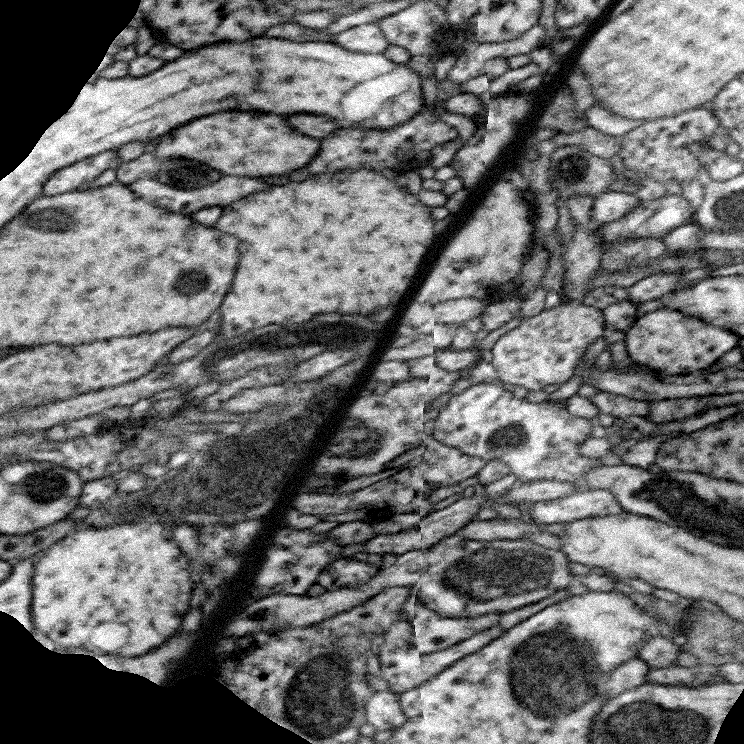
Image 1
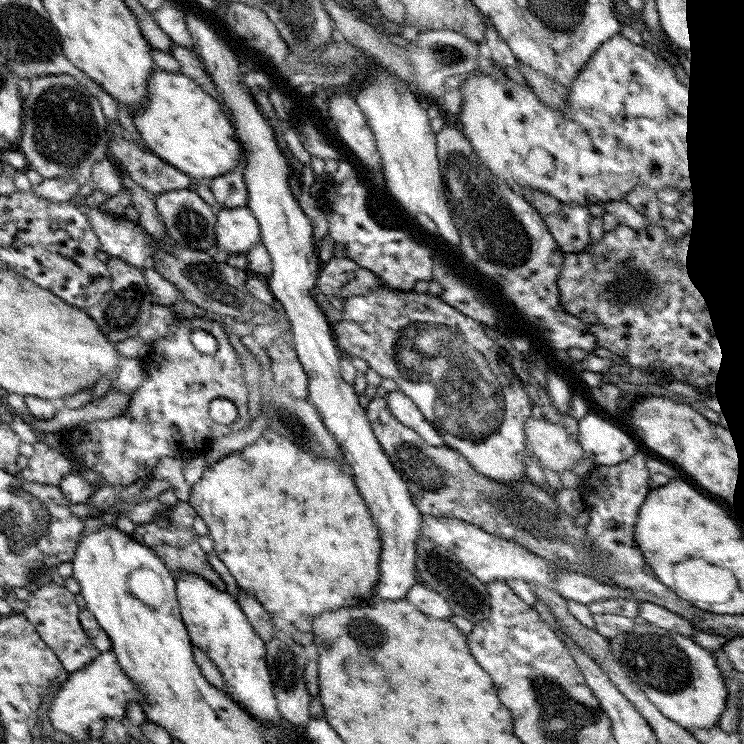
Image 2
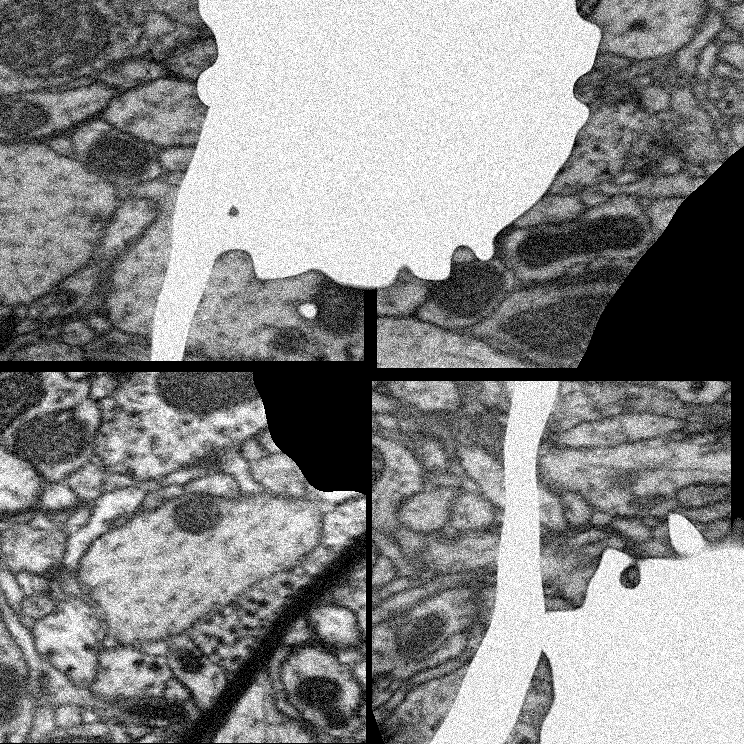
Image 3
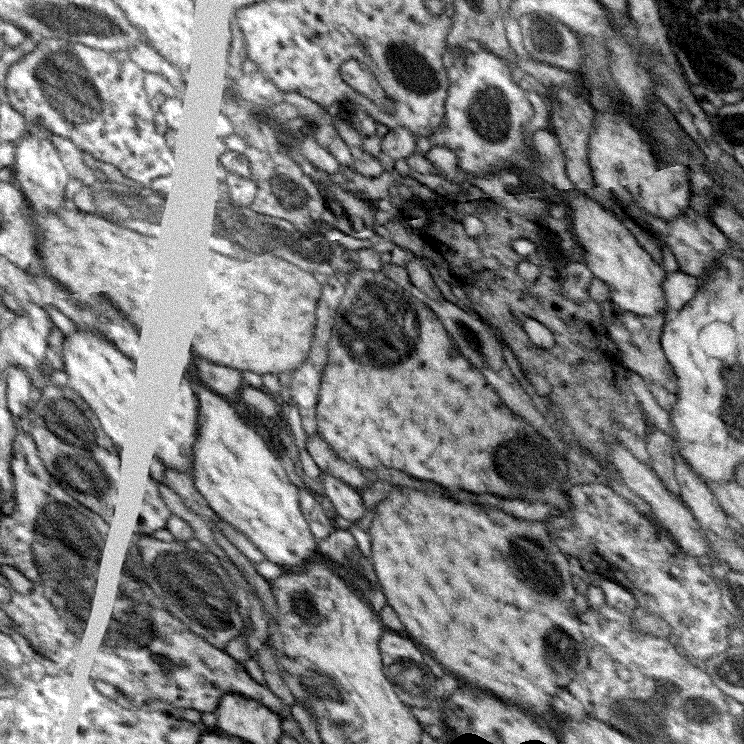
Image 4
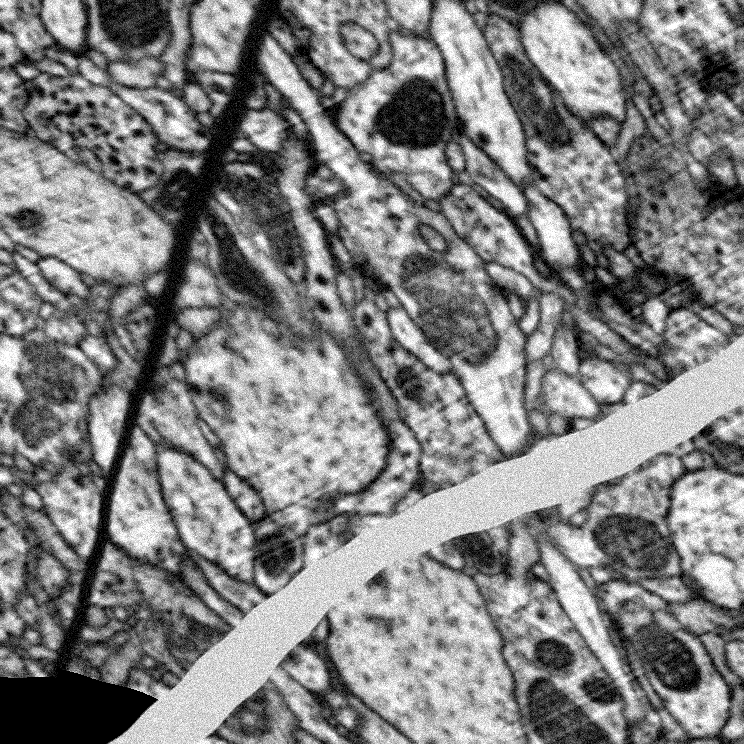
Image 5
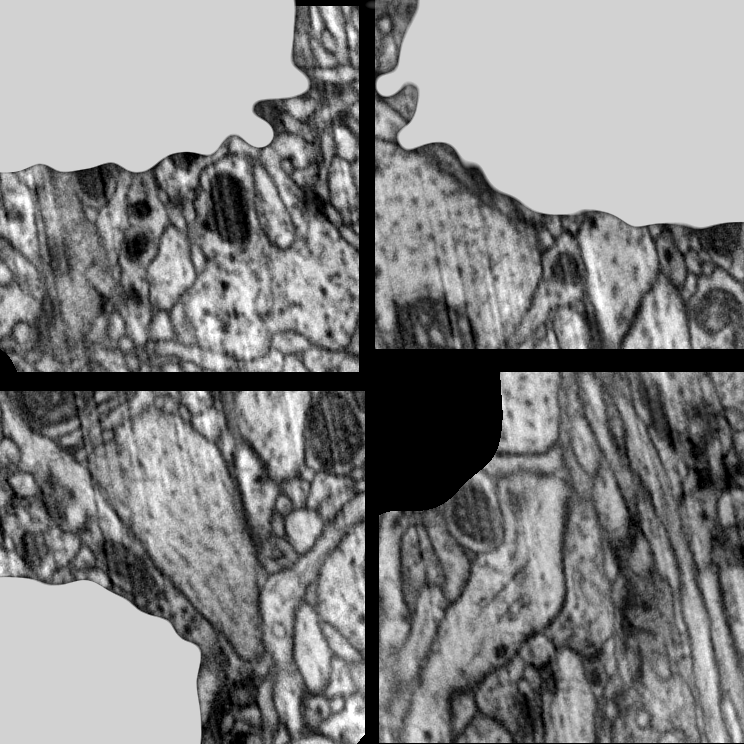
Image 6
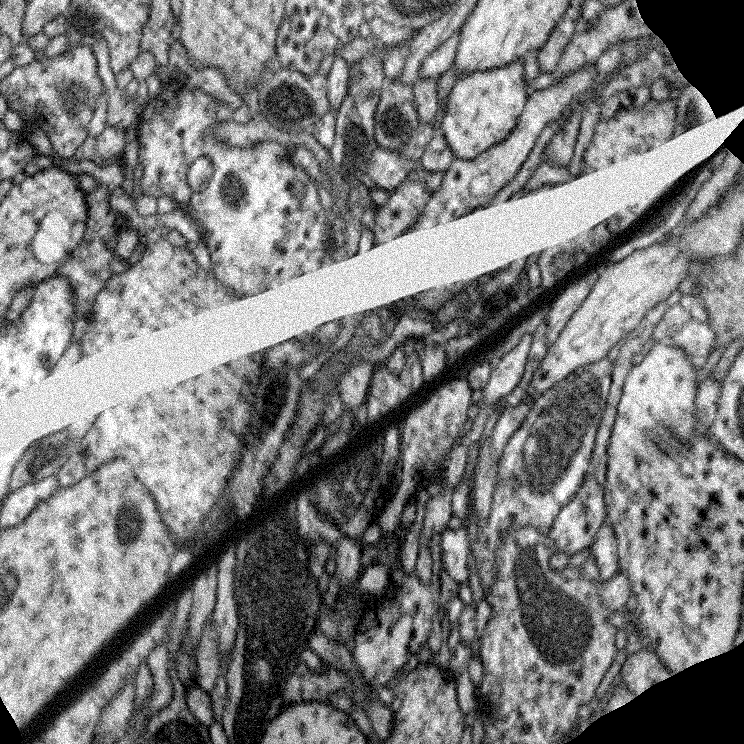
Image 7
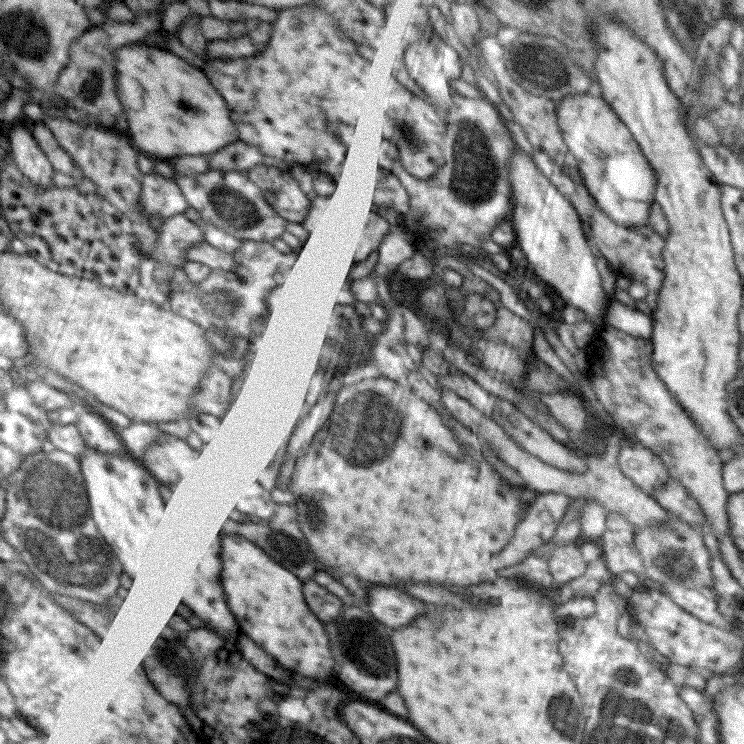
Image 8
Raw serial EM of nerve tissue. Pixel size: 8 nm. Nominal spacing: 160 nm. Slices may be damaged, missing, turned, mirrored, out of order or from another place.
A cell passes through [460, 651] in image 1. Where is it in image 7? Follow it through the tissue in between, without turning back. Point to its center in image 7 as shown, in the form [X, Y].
[604, 552]

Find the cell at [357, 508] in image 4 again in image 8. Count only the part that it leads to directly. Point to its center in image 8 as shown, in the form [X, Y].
[393, 606]

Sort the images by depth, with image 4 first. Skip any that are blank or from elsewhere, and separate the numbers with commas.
4, 6, 8, 3, 5, 2, 7, 1

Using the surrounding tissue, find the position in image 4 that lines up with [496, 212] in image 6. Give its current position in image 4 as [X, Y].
[379, 480]

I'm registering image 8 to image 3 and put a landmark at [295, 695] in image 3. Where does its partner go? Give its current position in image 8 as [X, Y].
[113, 117]

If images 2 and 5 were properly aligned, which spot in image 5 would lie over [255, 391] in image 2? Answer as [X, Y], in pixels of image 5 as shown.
[248, 280]

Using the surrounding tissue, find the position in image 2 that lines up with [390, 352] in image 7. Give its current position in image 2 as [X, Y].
[330, 321]

